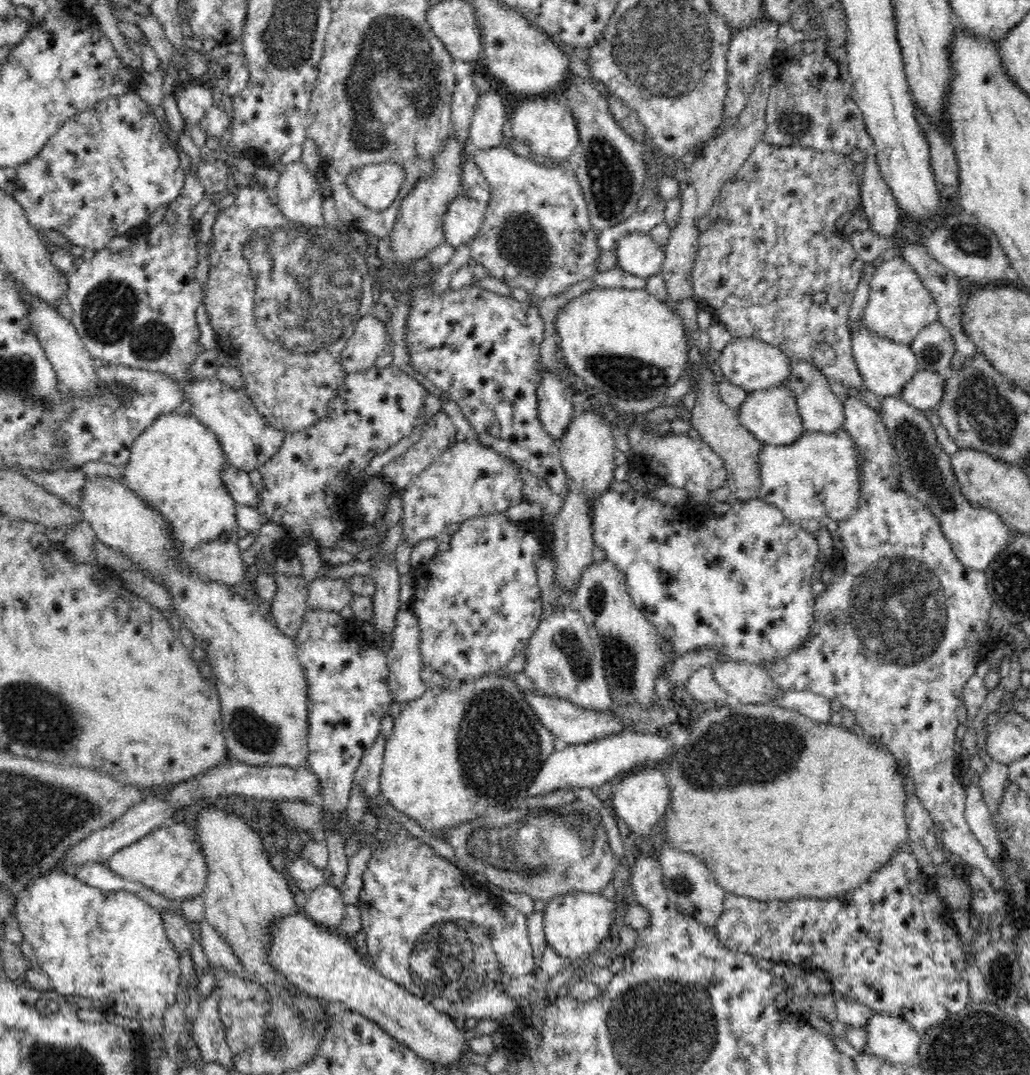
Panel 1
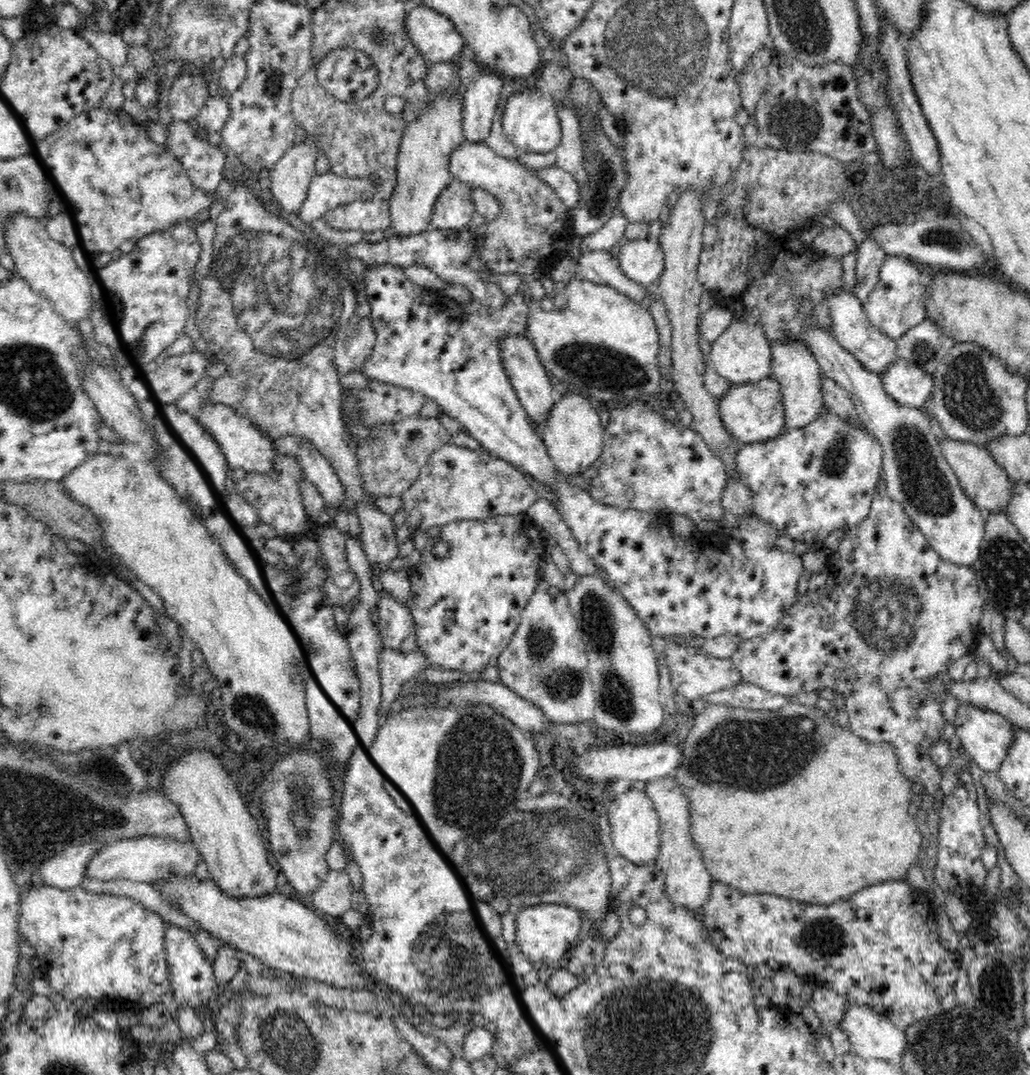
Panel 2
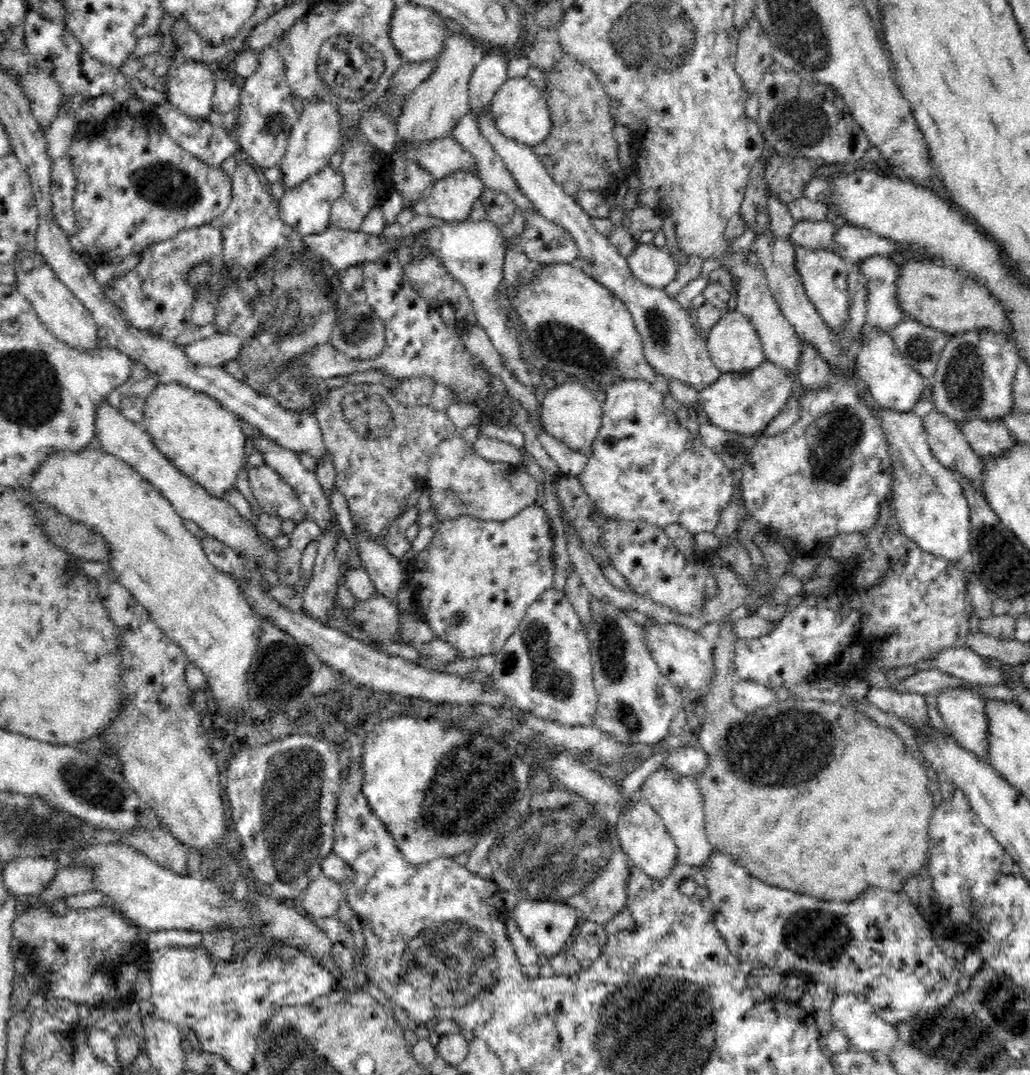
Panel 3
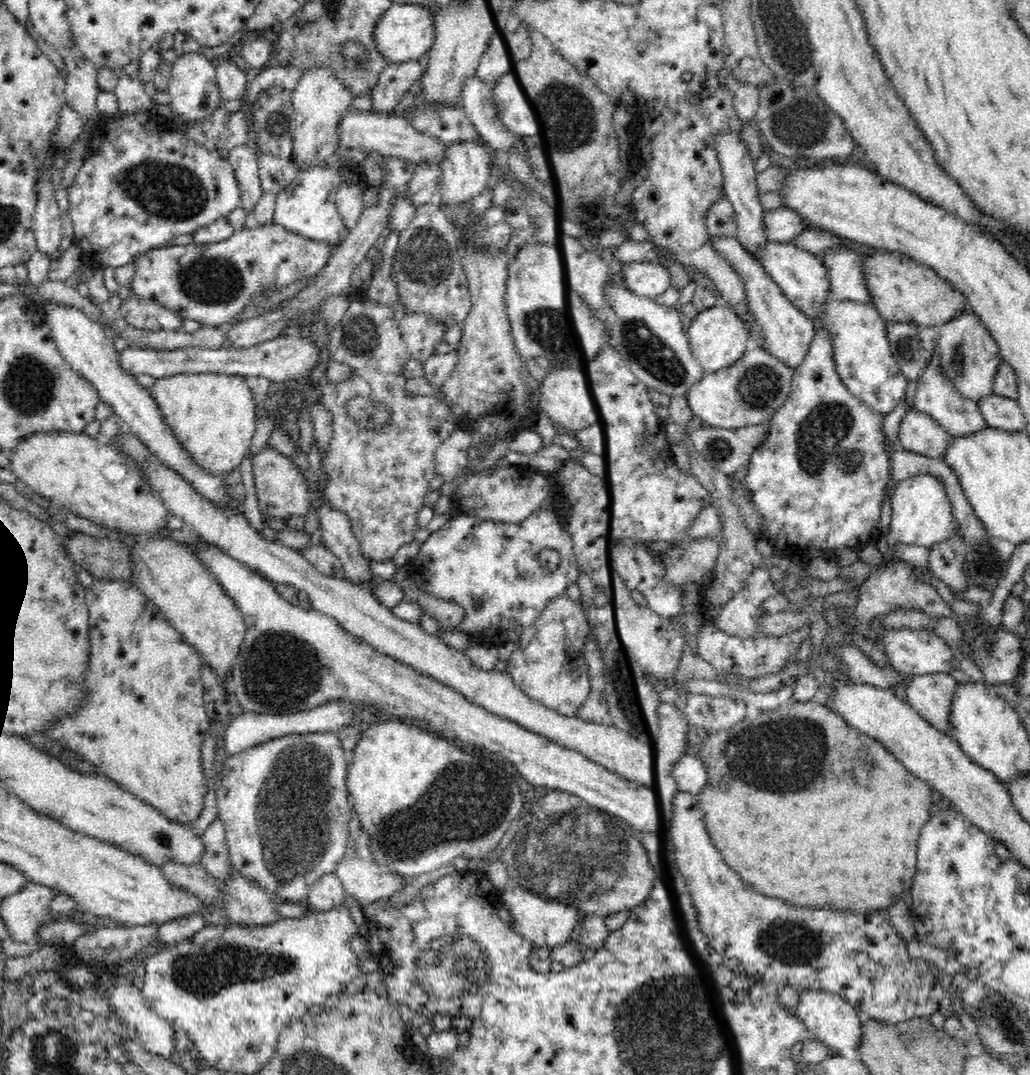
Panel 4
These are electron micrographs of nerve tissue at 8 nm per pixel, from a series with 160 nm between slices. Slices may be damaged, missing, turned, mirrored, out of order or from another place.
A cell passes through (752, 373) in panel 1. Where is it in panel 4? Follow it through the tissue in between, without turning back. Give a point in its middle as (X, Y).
(718, 336)

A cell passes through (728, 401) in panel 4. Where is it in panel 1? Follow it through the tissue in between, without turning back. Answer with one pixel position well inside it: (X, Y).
(771, 414)

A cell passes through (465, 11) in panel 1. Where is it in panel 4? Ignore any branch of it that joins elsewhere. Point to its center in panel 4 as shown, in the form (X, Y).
(403, 33)

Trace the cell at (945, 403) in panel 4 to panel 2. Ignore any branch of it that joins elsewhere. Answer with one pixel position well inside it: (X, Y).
(1020, 456)

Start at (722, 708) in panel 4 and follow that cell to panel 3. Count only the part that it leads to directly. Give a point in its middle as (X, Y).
(750, 698)

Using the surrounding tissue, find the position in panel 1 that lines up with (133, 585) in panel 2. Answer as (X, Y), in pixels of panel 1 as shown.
(123, 591)

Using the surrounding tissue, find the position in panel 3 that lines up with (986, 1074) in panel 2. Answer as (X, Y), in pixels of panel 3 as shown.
(989, 1072)

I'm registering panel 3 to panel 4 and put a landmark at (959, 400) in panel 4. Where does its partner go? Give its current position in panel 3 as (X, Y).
(963, 399)

